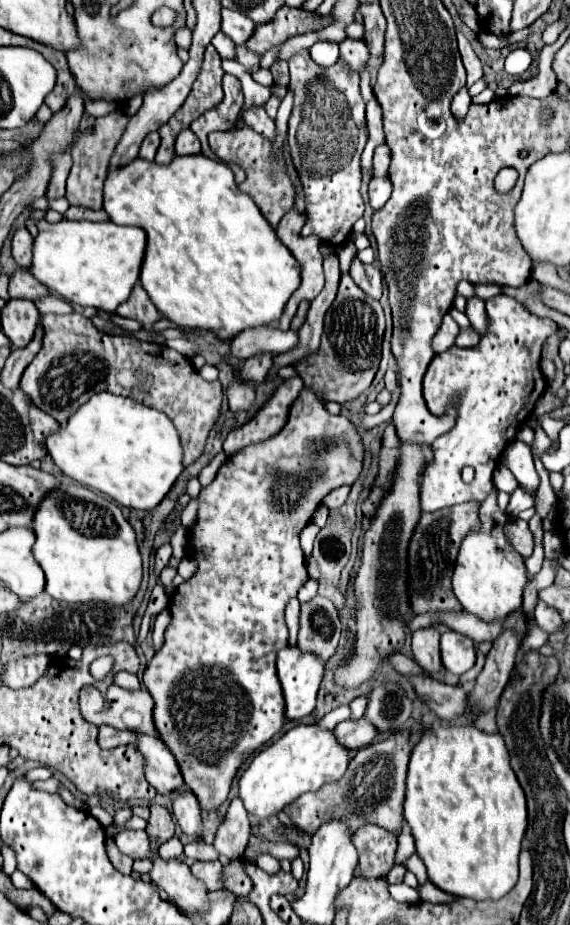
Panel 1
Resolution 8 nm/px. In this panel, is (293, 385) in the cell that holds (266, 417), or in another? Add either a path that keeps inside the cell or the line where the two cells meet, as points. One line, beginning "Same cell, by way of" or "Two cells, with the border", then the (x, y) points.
Same cell, by way of (282, 396), (294, 389)

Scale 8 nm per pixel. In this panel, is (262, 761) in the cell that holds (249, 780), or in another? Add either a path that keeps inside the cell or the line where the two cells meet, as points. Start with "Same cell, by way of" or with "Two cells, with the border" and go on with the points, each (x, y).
Same cell, by way of (258, 771)

